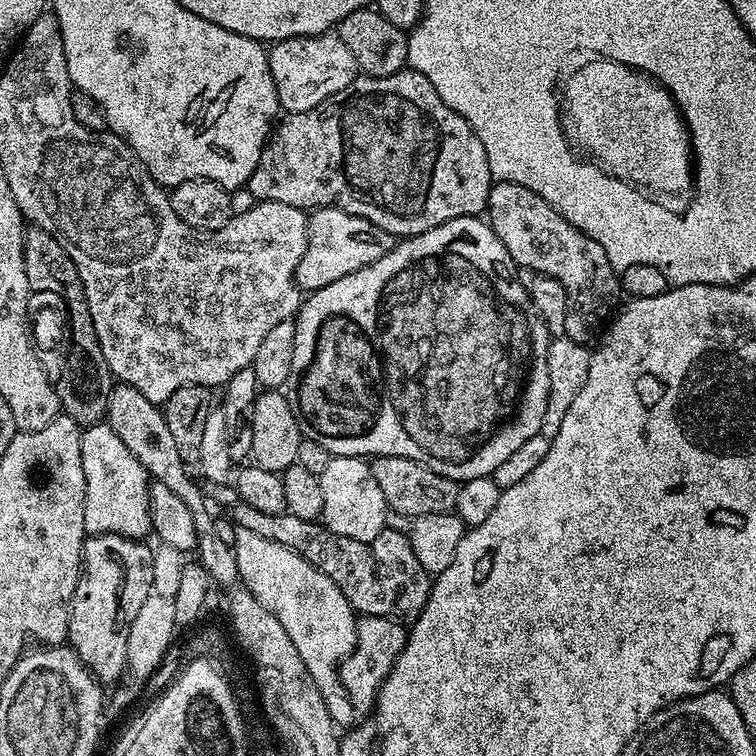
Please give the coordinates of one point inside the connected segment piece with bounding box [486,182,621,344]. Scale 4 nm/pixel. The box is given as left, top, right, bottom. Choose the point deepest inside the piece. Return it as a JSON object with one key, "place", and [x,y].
{"place":[537,238]}

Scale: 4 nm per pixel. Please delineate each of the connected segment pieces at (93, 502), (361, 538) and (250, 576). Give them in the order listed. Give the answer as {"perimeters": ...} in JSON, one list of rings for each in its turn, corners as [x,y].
{"perimeters":[[[[106,422],[87,425],[81,431],[82,474],[86,478],[84,491],[84,531],[88,536],[114,534],[131,540],[144,540],[152,532],[152,503],[150,502],[150,477],[118,434]]],[[[333,456],[330,462],[326,462],[326,470],[322,470],[319,477],[322,482],[322,523],[324,527],[329,528],[334,534],[342,534],[342,538],[354,538],[354,542],[374,542],[374,538],[378,538],[378,534],[384,532],[386,514],[390,509],[386,498],[382,498],[382,489],[379,488],[378,482],[374,479],[371,463],[362,456]]],[[[237,527],[231,546],[243,587],[252,592],[254,598],[282,622],[282,630],[290,634],[290,642],[294,642],[302,662],[306,662],[306,670],[310,670],[310,678],[314,678],[314,686],[318,686],[318,694],[322,694],[330,718],[338,726],[351,725],[354,713],[346,690],[340,684],[340,663],[356,648],[358,616],[342,590],[338,590],[326,574],[306,562],[306,558],[286,546],[278,546],[278,542],[270,542],[270,538],[254,534],[254,530]]]]}

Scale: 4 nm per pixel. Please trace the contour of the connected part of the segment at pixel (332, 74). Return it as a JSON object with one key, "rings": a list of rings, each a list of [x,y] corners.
{"rings":[[[335,31],[277,40],[268,48],[268,61],[274,90],[278,90],[278,102],[285,113],[315,110],[338,90],[346,90],[358,75],[354,54],[350,54],[346,42]]]}

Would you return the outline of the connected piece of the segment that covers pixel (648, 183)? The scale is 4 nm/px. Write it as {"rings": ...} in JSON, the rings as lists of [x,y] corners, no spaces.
{"rings":[[[603,58],[589,60],[592,61],[582,65],[562,84],[562,95],[558,100],[560,127],[564,129],[568,143],[599,165],[608,175],[617,176],[619,180],[625,180],[637,189],[647,190],[649,193],[661,192],[664,196],[676,196],[684,191],[687,193],[694,184],[692,137],[684,125],[680,108],[667,88],[659,80],[652,79],[628,64],[619,64]]]}

